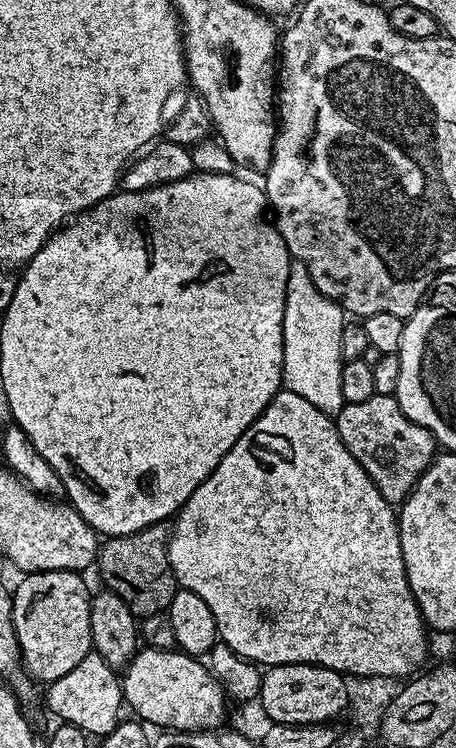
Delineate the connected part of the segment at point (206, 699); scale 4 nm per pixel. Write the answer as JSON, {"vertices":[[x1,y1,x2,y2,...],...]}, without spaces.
{"vertices":[[141,647,132,657,127,668,122,672,124,686,124,703,129,709,133,708,135,715,141,721,149,725,157,724,160,730,173,732,202,732,216,730,221,727,224,720,224,704,226,697,224,688,221,687,211,672,208,671,207,663,201,662,197,657,190,656,186,652,163,652,157,648]]}

